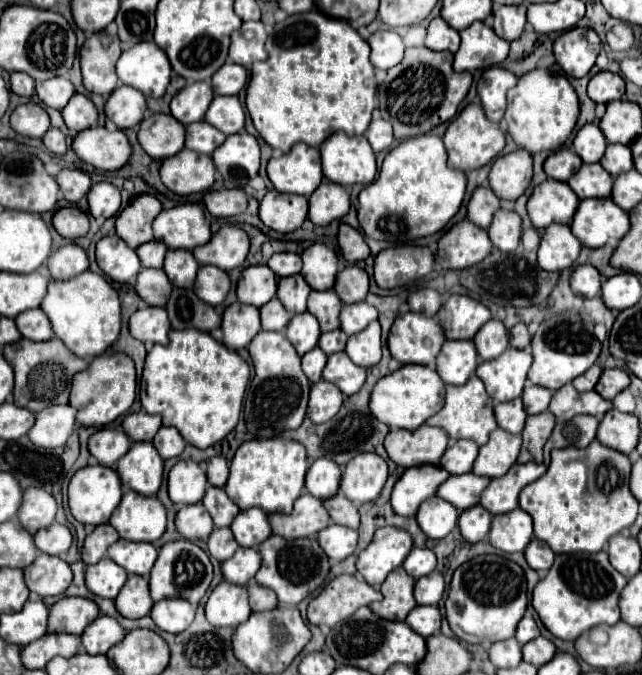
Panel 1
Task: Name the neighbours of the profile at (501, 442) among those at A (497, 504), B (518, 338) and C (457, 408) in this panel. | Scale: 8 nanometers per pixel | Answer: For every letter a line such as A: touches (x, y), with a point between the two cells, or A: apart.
A: touches (503, 473)
B: apart
C: touches (488, 436)

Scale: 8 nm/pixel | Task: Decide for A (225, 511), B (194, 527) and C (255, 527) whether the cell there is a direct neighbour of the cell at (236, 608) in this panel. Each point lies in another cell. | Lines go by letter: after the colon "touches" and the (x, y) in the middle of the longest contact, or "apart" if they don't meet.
A: apart
B: apart
C: apart

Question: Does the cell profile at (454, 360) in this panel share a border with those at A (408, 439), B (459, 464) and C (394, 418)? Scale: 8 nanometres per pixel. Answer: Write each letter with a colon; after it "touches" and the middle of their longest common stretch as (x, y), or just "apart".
A: apart
B: apart
C: touches (439, 376)

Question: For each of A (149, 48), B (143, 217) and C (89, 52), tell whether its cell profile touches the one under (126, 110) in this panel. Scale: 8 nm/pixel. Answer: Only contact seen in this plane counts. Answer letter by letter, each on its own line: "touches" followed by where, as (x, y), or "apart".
A: touches (135, 88)
B: apart
C: touches (112, 90)

